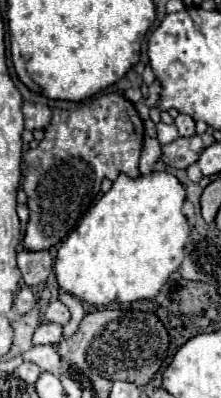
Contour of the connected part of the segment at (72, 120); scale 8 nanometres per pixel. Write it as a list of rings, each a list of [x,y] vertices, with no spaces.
[[[108,93],[98,99],[82,101],[74,109],[54,109],[54,117],[46,129],[46,137],[36,149],[26,151],[22,161],[22,189],[28,195],[30,219],[24,233],[26,251],[44,251],[58,245],[78,223],[84,209],[90,209],[100,193],[100,183],[104,177],[118,177],[126,173],[138,177],[138,161],[144,139],[144,125],[138,117],[134,105],[118,93]]]

